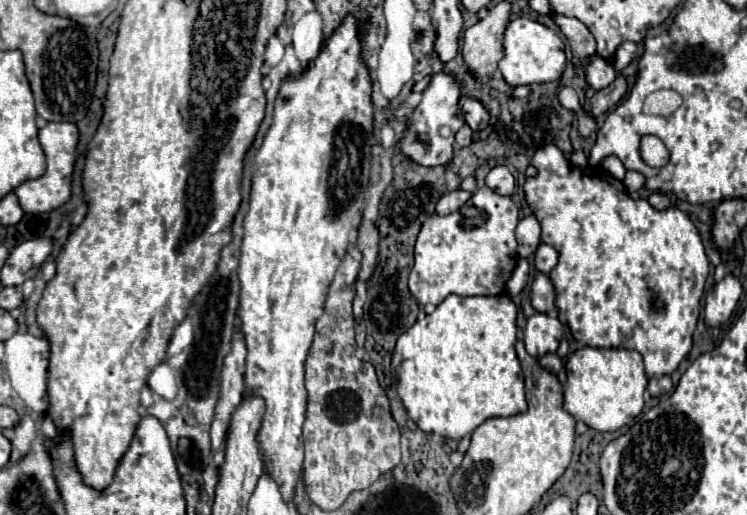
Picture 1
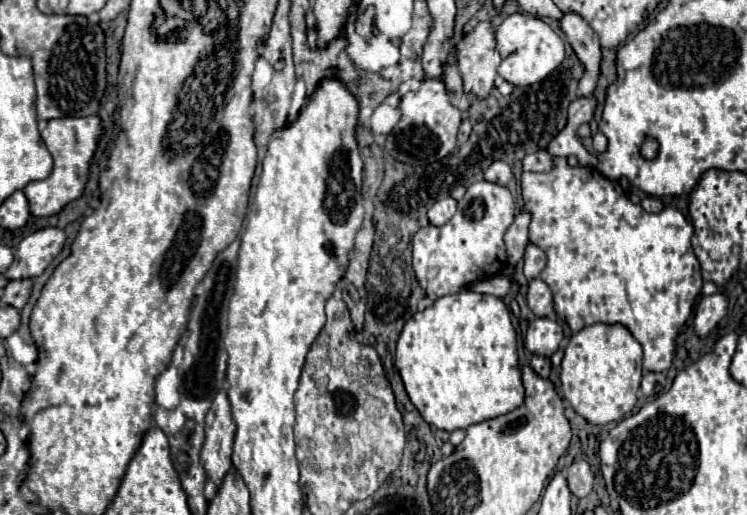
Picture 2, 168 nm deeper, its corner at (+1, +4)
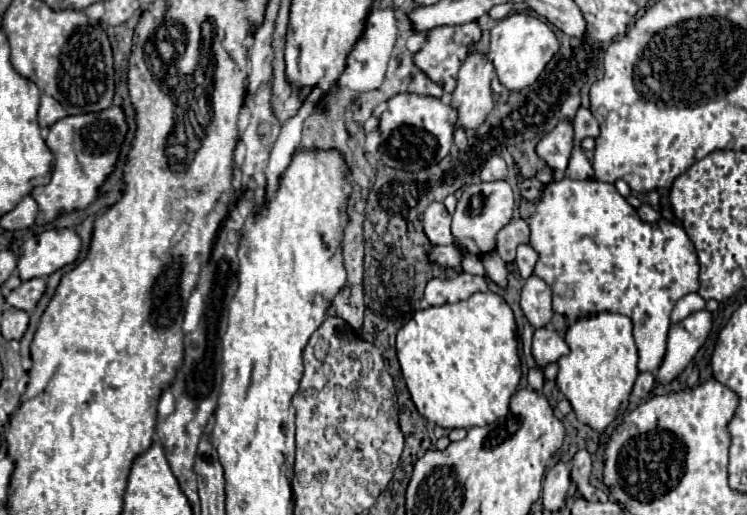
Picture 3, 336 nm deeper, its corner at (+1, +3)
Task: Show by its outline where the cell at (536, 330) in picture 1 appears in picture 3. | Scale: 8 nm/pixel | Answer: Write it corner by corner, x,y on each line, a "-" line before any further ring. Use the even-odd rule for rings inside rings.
544,326
534,332
532,356
540,368
544,368
550,362
556,362
564,354
568,354
568,346
552,326

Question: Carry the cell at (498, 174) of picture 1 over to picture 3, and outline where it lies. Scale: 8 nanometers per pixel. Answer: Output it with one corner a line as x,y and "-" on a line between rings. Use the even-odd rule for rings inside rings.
492,156
492,158
484,164
484,168
482,168
482,172
480,172
480,178
482,178
482,182
492,182
492,180
504,180
506,174
508,174
506,162
504,162
500,156

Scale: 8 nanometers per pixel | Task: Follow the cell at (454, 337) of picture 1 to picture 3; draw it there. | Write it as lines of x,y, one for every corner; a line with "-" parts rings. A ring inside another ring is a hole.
478,292
468,300
454,304
432,306
428,310
418,310
408,324
404,324
396,336
398,362
402,366
402,376
406,380
408,392
418,408
418,412
436,422
442,428
474,428
486,426
510,410
510,398
520,382
520,356
516,322
510,306
494,292

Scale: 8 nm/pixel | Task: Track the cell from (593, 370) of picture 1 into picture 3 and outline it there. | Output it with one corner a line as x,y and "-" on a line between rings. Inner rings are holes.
600,312
596,316
582,318
568,328
566,344
570,348
570,354
558,358
560,370
558,370
556,384
560,392
570,400
576,418
582,424
588,424
594,430
604,430
608,424
612,424
618,418
620,412
626,410
632,386
638,378
638,348
632,336
632,320
628,316
610,314
610,312

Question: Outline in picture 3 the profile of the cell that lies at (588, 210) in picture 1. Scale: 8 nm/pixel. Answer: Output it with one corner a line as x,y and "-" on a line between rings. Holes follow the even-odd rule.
562,178
558,182
552,180
542,188
536,200
520,200
520,216
528,222
532,230
530,246
540,256
534,274
552,288
554,312
564,314
570,324
600,312
616,312
628,316
634,324
638,368
640,372
656,374
666,356
670,312
674,304
682,296
698,292
700,288
698,258
692,240
688,238
688,234
684,234
684,228
664,218
658,222
640,220
636,210
618,194
614,184
606,184
596,178

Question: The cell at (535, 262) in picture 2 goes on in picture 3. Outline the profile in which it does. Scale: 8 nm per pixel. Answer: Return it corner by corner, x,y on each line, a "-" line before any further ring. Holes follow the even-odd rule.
528,244
518,246
516,266
518,266
520,276
522,276
524,280
526,280
526,278
530,278
530,276
534,274
534,266
536,266
536,262
538,262
538,254
536,254
536,250
534,250
532,246
528,246

